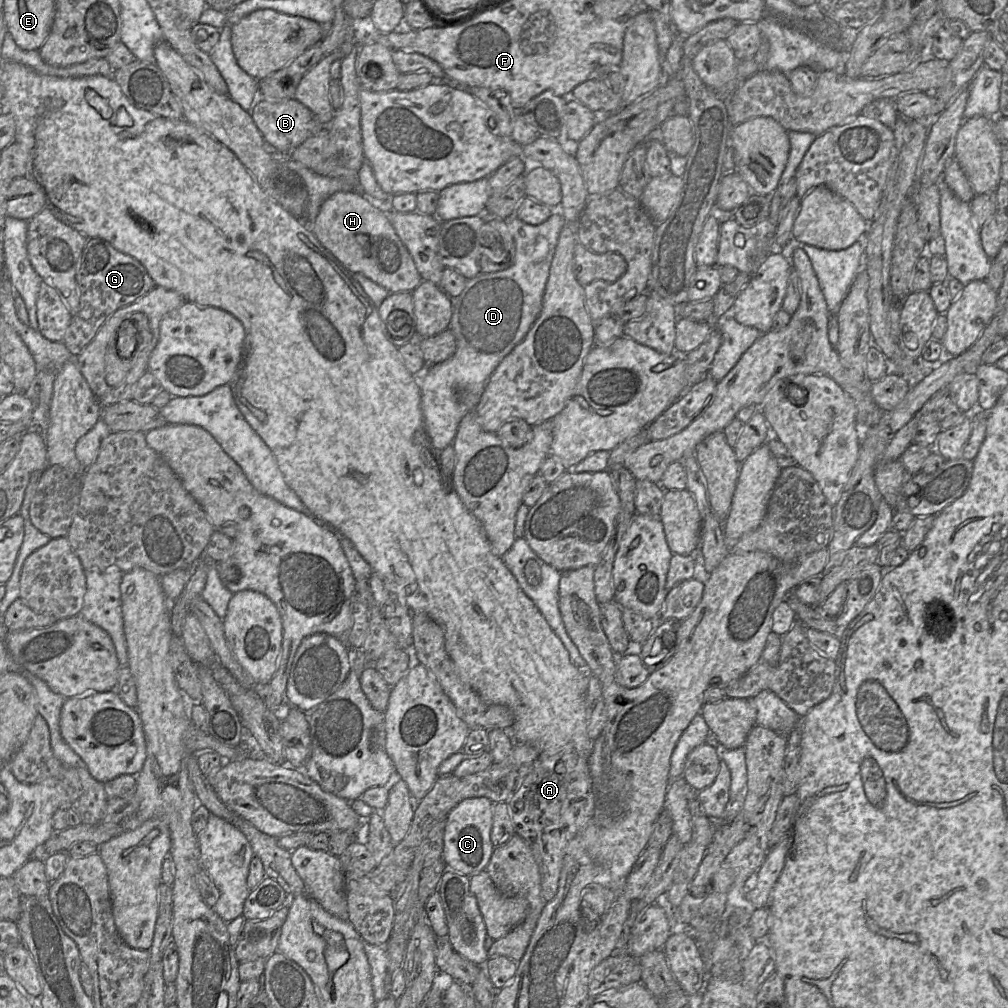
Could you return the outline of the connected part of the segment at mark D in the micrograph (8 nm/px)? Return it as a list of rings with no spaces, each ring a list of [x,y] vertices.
[[[554,211],[545,222],[539,225],[527,224],[523,222],[522,220],[520,220],[519,218],[517,218],[515,215],[513,215],[510,219],[508,219],[507,223],[508,223],[509,230],[513,236],[515,247],[516,247],[514,264],[506,270],[493,272],[493,273],[480,273],[476,277],[466,281],[466,285],[462,293],[456,298],[452,298],[453,299],[453,314],[452,314],[452,318],[450,321],[449,329],[453,332],[456,338],[456,344],[457,344],[456,352],[449,359],[440,363],[427,366],[422,372],[422,374],[415,375],[416,377],[419,378],[419,386],[420,386],[420,392],[421,392],[421,408],[422,408],[426,430],[427,430],[429,439],[431,441],[432,447],[434,448],[434,450],[436,450],[439,453],[448,445],[453,443],[460,421],[467,413],[471,411],[467,409],[464,405],[460,404],[455,399],[454,390],[456,388],[478,388],[479,391],[484,391],[485,384],[487,383],[493,371],[500,364],[500,362],[525,338],[530,328],[532,327],[536,319],[538,318],[542,309],[543,295],[544,295],[546,283],[549,277],[550,267],[551,267],[554,252],[556,249],[556,245],[558,243],[561,230],[563,226],[566,224],[563,216],[561,215],[559,211]]]

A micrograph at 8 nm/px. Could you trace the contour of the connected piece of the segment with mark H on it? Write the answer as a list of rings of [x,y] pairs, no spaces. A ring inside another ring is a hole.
[[[340,191],[328,197],[320,206],[312,223],[312,232],[320,244],[347,270],[359,273],[390,293],[412,292],[422,281],[412,256],[397,235],[388,213],[380,210],[368,197],[358,191]]]

